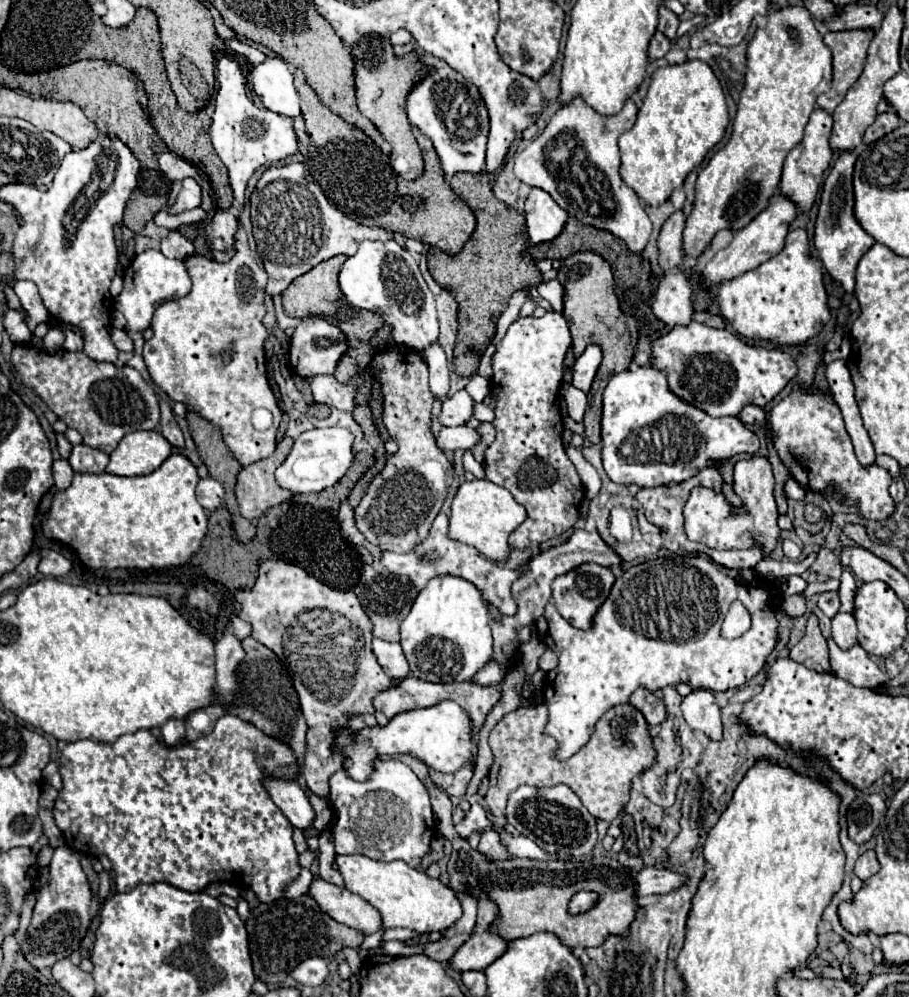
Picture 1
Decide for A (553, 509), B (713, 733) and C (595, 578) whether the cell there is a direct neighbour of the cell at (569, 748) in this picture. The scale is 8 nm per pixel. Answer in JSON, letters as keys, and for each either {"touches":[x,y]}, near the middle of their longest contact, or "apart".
{"A":"apart","B":{"touches":[704,689]},"C":{"touches":[592,617]}}

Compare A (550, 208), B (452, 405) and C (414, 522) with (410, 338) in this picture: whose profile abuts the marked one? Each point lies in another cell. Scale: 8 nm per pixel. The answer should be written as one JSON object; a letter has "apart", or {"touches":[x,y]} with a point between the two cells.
{"A":"apart","B":"apart","C":{"touches":[406,346]}}

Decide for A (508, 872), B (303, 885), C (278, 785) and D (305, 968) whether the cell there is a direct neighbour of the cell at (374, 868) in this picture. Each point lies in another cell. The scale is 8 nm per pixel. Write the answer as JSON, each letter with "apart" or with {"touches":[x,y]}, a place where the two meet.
{"A":{"touches":[452,889]},"B":"apart","C":"apart","D":"apart"}

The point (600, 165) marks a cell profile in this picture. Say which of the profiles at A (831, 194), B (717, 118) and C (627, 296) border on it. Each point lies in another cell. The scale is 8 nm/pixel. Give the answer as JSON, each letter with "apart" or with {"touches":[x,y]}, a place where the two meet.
{"A":"apart","B":{"touches":[620,159]},"C":{"touches":[608,232]}}

